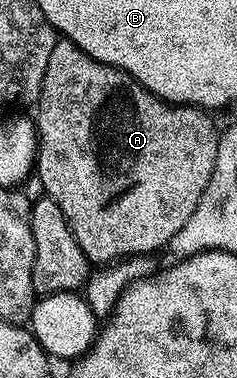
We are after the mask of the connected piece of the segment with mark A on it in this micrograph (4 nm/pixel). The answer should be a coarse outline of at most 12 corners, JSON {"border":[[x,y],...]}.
{"border":[[59,37],[36,176],[91,264],[196,212],[219,127]]}

